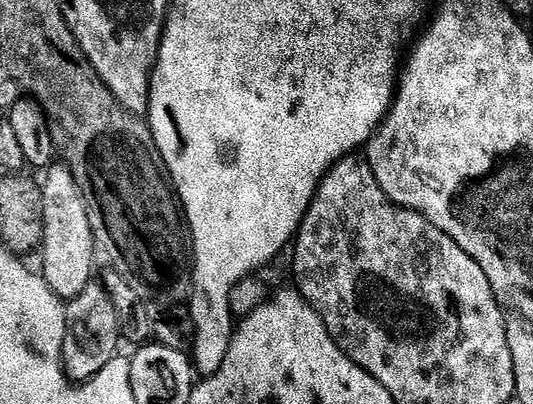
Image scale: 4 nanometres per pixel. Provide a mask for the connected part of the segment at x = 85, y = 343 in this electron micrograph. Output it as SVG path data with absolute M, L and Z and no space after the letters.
M91 282L82 292L78 292L78 296L71 298L64 315L66 336L60 349L64 372L77 384L89 382L91 378L98 376L98 372L102 372L102 368L106 368L106 364L110 364L112 358L117 357L115 348L121 336L114 304L104 285Z

